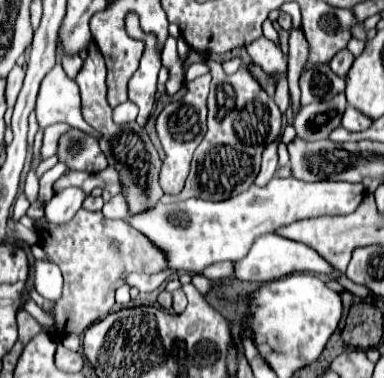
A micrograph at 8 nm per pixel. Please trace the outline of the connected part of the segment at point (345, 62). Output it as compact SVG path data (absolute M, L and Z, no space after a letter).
M342 50L342 52L338 52L338 54L330 60L330 68L332 68L340 78L344 78L346 72L350 70L350 66L352 66L352 60L354 60L354 56L352 56L348 50Z

